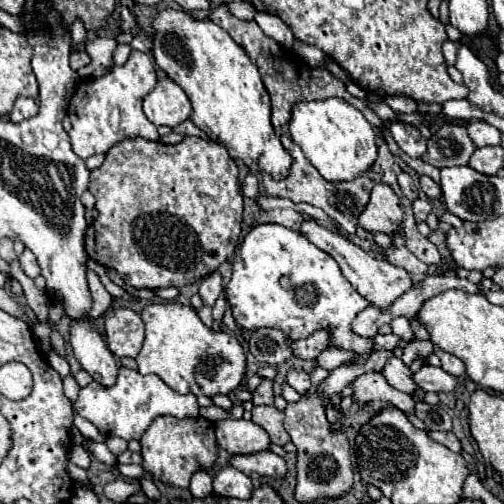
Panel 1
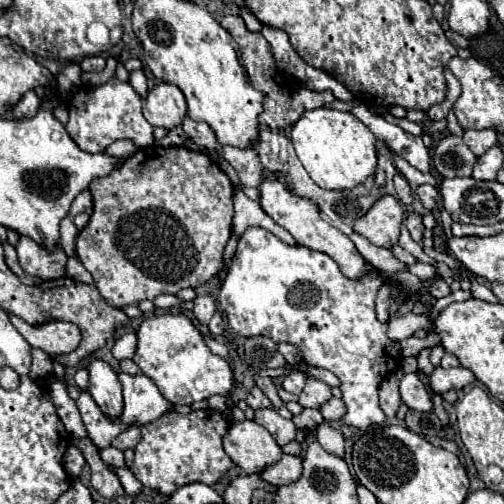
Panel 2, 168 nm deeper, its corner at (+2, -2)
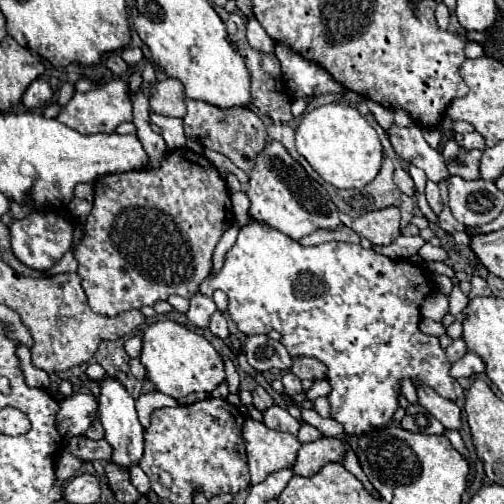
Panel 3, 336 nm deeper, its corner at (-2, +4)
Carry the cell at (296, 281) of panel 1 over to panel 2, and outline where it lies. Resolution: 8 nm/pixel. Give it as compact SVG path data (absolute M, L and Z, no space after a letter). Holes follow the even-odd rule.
M247 229L239 239L237 253L231 259L227 277L221 285L219 307L225 313L233 333L241 337L267 335L275 343L291 343L303 353L303 361L307 365L333 371L341 381L341 399L347 407L341 423L367 429L371 425L385 423L387 417L379 407L379 385L387 373L395 371L395 367L401 367L403 359L399 341L389 339L387 323L381 323L375 317L375 297L381 285L383 279L377 271L365 273L363 279L349 279L327 253L313 251L309 247L289 247L265 229Z

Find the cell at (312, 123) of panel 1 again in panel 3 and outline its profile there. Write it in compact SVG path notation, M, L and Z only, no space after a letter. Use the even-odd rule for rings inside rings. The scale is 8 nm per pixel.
M347 103L321 105L301 117L297 127L297 151L309 165L337 189L361 189L381 169L383 147L369 121Z

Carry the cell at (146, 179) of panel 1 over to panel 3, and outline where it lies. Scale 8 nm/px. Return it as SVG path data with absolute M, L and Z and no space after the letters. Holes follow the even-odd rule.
M189 149L169 151L157 167L105 175L95 181L95 203L85 221L83 239L75 247L79 277L95 313L117 315L143 305L155 305L169 295L193 297L211 273L211 257L229 227L231 197L219 169Z

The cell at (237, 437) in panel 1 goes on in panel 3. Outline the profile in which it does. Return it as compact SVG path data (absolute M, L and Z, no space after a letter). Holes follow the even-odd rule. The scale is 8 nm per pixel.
M251 417L243 425L243 441L253 485L261 483L273 471L291 467L301 447L295 435L273 431Z

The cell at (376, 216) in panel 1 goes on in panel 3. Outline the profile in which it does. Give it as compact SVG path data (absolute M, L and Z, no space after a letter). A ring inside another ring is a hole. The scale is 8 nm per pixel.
M399 207L369 211L353 221L353 231L369 239L373 245L391 245L401 235L399 219L401 219Z

